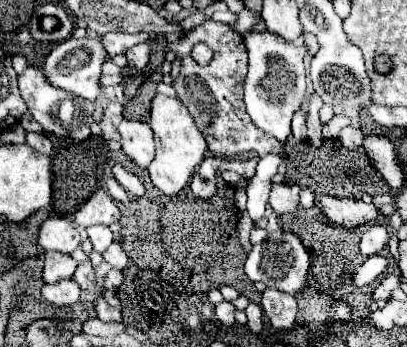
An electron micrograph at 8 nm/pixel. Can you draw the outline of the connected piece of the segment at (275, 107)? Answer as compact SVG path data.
M250 33L244 37L248 49L248 75L244 81L244 101L254 125L286 143L290 137L292 115L306 101L306 73L302 65L302 53L296 45L288 45L282 37L266 33Z

